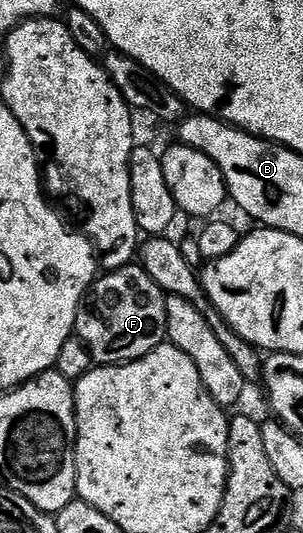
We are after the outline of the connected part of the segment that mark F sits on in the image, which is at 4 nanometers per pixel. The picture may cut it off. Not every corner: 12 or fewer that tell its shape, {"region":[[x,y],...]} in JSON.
{"region":[[141,266],[99,275],[78,308],[98,366],[166,340],[166,298]]}

